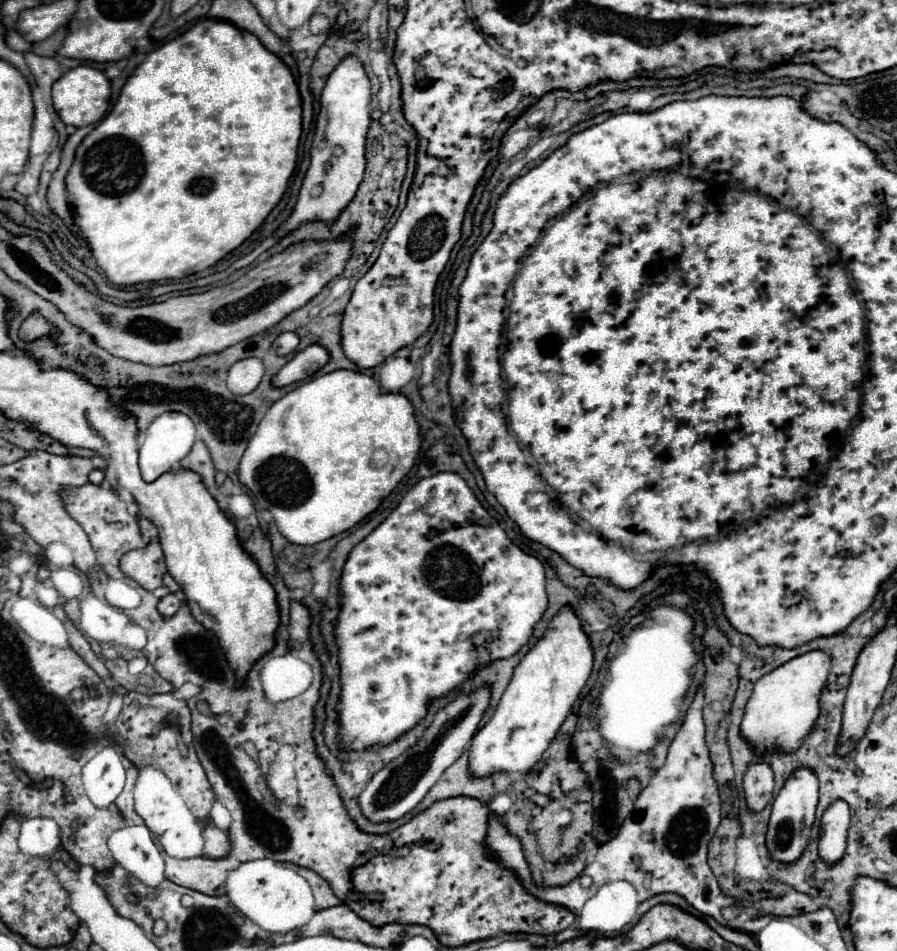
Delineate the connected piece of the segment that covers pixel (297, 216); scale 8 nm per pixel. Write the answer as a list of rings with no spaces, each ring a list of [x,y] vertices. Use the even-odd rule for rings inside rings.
[[[345,58],[333,70],[321,94],[321,112],[317,116],[317,130],[311,148],[311,166],[305,174],[299,200],[293,208],[293,214],[271,236],[269,242],[277,244],[283,236],[307,222],[333,224],[339,218],[339,214],[351,204],[365,172],[365,136],[371,124],[369,102],[369,78],[361,62],[357,58]]]

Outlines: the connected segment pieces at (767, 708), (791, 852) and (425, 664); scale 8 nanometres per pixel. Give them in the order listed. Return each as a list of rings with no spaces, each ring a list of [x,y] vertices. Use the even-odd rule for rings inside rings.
[[[811,650],[807,654],[801,654],[789,662],[785,662],[783,666],[775,668],[773,672],[765,674],[753,688],[753,696],[747,702],[745,708],[745,716],[741,722],[741,736],[747,738],[751,742],[751,746],[755,746],[757,752],[763,750],[797,750],[799,742],[803,742],[803,738],[811,732],[811,726],[815,722],[815,718],[819,716],[819,694],[821,688],[827,680],[831,668],[831,658],[827,652],[823,650]]]
[[[809,766],[795,768],[793,774],[785,780],[785,786],[777,794],[777,798],[773,800],[773,812],[767,830],[767,848],[775,860],[793,862],[805,850],[815,820],[817,798],[819,798],[819,780],[815,770]]]
[[[439,472],[439,476],[429,476],[419,480],[413,490],[409,490],[399,506],[365,538],[361,540],[355,550],[349,554],[343,578],[341,578],[341,614],[337,620],[337,642],[339,642],[339,664],[341,664],[341,702],[337,706],[341,718],[341,740],[347,744],[349,750],[363,750],[371,744],[389,744],[397,740],[403,732],[413,728],[425,714],[427,702],[431,698],[441,698],[457,688],[463,680],[467,680],[477,668],[487,666],[497,658],[513,656],[523,644],[527,644],[533,626],[539,622],[547,608],[547,592],[545,592],[545,570],[543,564],[535,558],[525,554],[519,546],[515,546],[505,530],[495,522],[495,518],[479,504],[473,490],[467,482],[455,472]],[[433,516],[479,516],[479,522],[469,526],[451,526],[451,528],[437,528]]]

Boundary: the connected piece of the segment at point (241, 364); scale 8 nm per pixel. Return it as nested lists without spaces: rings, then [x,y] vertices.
[[[259,358],[239,360],[229,370],[227,388],[233,394],[249,394],[259,386],[263,372],[265,372],[265,368],[263,368],[263,362]]]

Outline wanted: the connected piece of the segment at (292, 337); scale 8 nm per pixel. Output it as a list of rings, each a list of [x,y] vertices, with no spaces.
[[[283,332],[273,342],[273,350],[277,356],[287,356],[287,354],[295,352],[297,346],[299,346],[299,336],[295,332]]]

